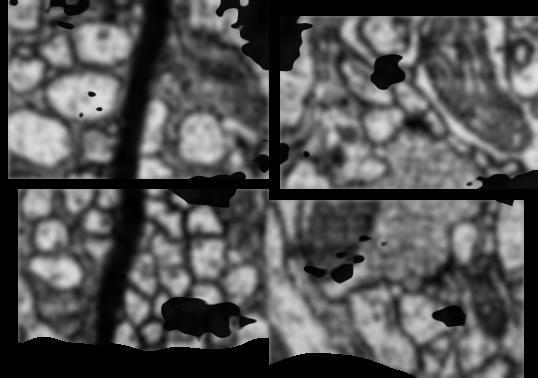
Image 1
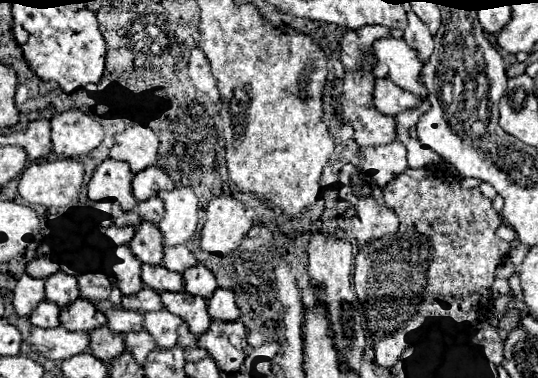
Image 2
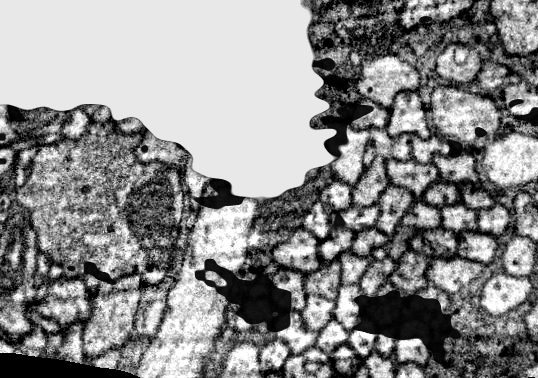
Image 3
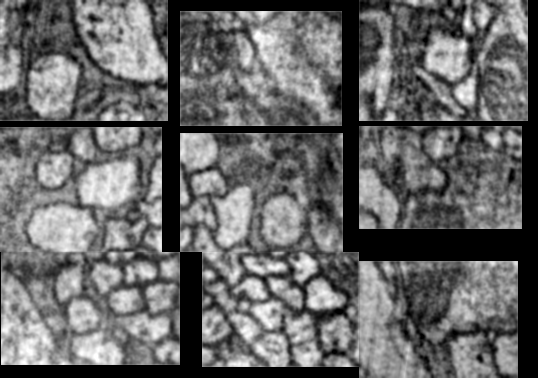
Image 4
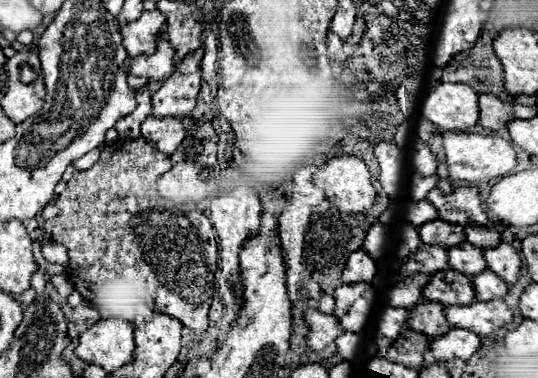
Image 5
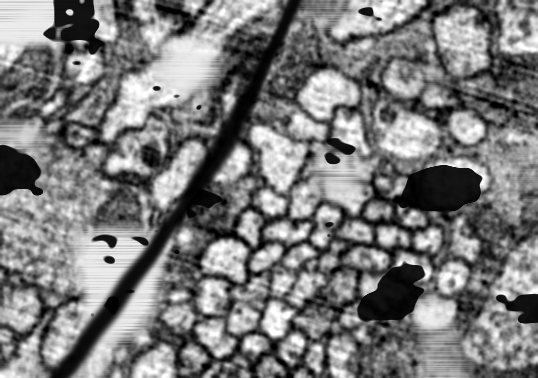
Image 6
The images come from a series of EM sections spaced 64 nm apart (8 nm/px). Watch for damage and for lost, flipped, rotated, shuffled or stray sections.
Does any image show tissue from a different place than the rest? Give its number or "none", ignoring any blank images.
none

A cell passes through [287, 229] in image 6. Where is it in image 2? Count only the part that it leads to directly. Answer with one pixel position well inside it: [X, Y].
[159, 278]

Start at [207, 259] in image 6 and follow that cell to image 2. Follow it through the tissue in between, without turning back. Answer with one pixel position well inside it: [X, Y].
[222, 306]

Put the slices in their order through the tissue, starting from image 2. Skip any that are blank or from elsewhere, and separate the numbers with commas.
2, 5, 1, 4, 3, 6

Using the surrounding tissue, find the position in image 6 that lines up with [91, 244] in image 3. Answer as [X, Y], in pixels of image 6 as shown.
[56, 263]

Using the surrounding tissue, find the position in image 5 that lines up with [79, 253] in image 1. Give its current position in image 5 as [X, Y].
[506, 316]

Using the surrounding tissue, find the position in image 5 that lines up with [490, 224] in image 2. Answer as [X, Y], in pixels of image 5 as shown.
[66, 203]

